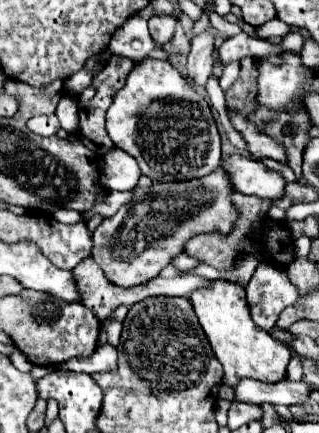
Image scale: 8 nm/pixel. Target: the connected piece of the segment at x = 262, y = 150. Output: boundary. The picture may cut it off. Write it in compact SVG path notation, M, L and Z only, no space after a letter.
M232 114L230 116L230 122L234 124L234 128L244 136L244 140L248 142L250 146L250 154L252 158L260 160L264 156L268 158L274 158L278 162L286 162L286 152L284 148L276 142L276 140L270 140L270 136L264 136L262 132L258 132L254 128L254 124L250 124L246 118L242 118L240 114Z

